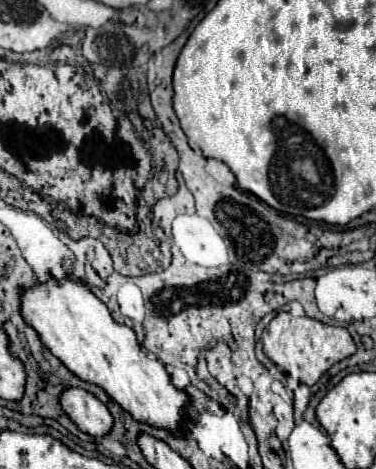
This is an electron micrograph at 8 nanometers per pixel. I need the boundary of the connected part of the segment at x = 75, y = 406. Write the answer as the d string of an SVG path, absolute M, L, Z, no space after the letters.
M70 388L60 398L64 412L70 420L90 436L106 436L114 428L114 418L108 408L86 390Z

